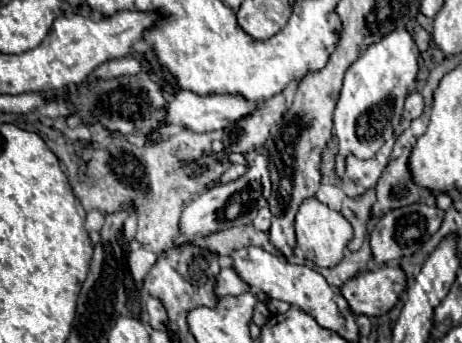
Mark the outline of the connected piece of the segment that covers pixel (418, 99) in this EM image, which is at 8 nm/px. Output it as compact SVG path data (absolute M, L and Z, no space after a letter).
M417 92L417 94L409 94L407 100L405 100L405 110L403 110L403 118L405 120L415 120L423 114L423 96Z

